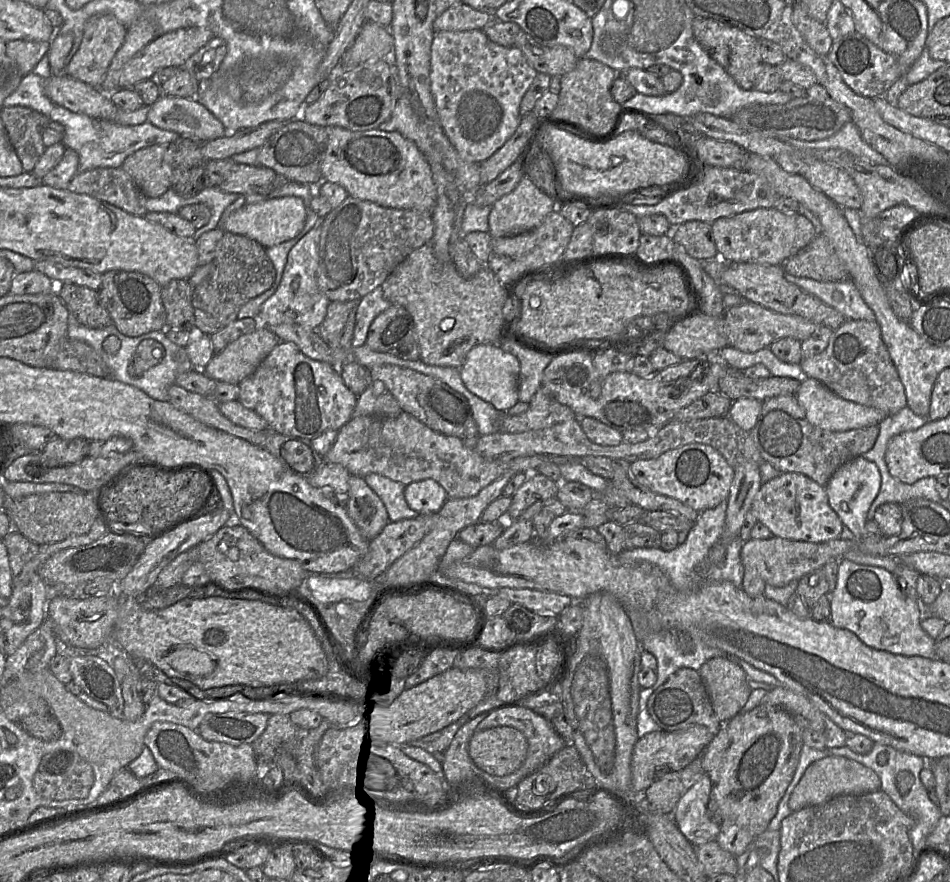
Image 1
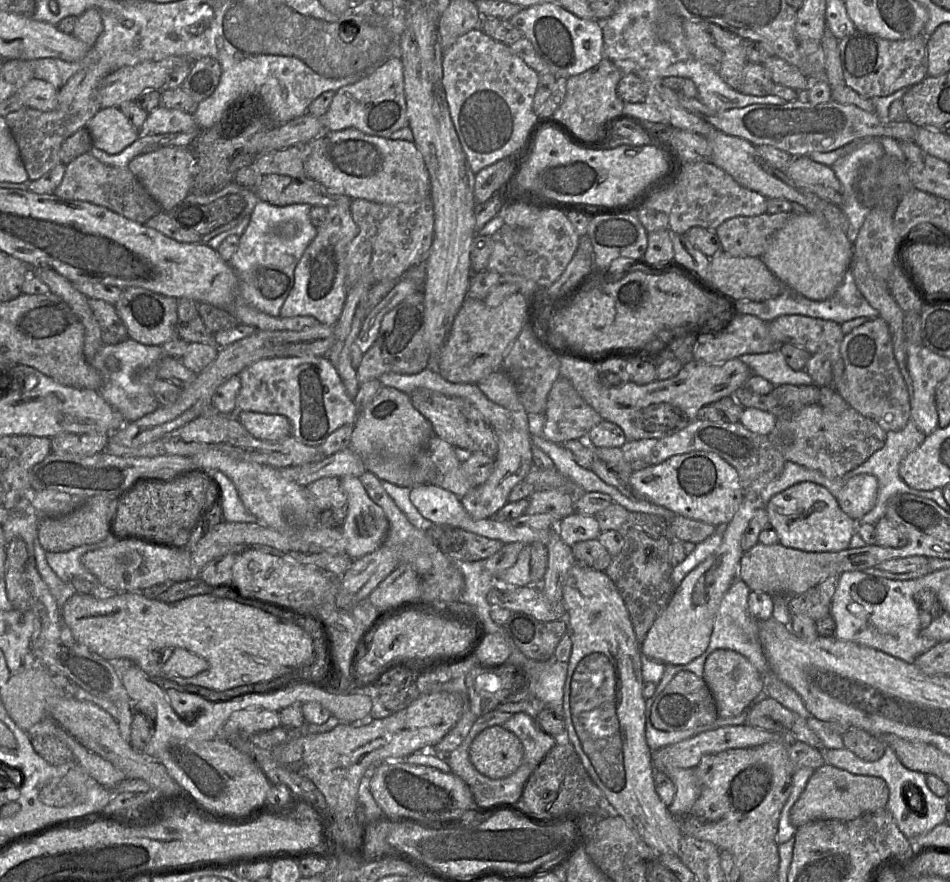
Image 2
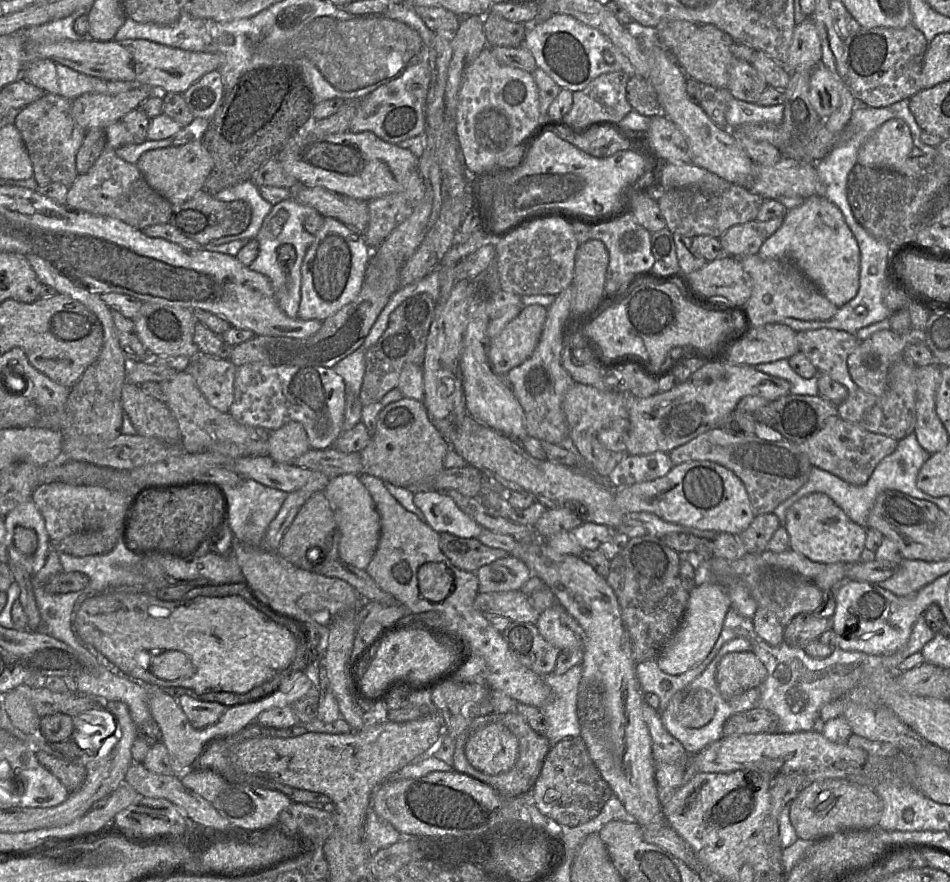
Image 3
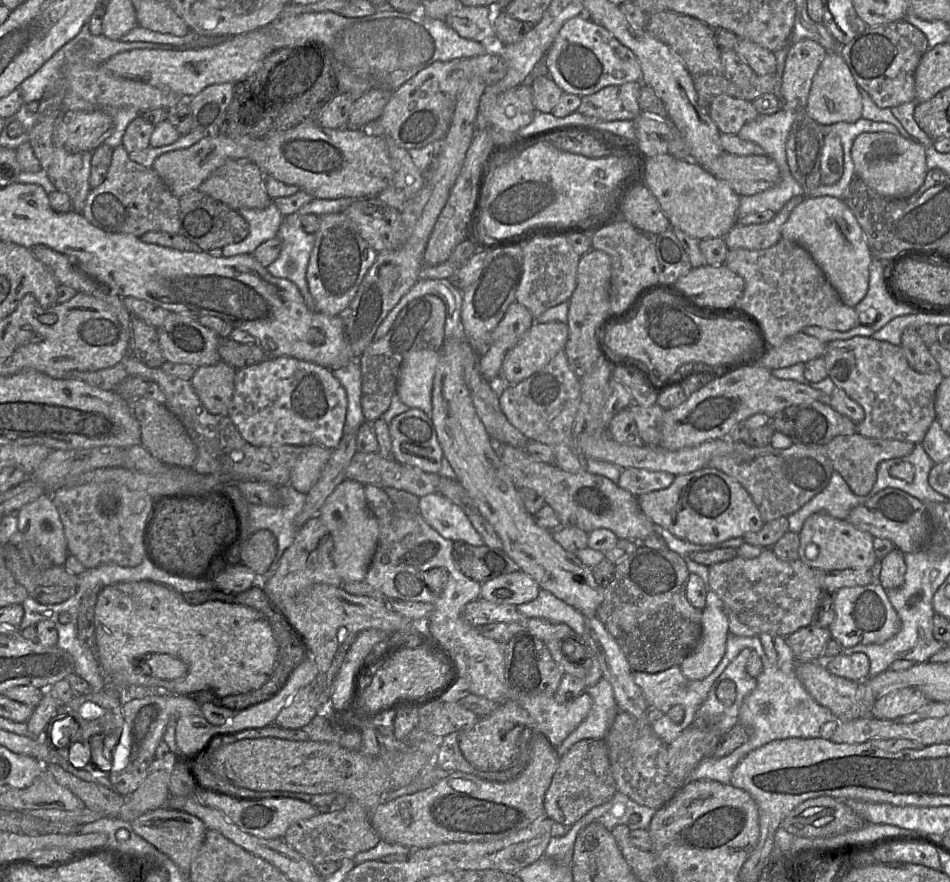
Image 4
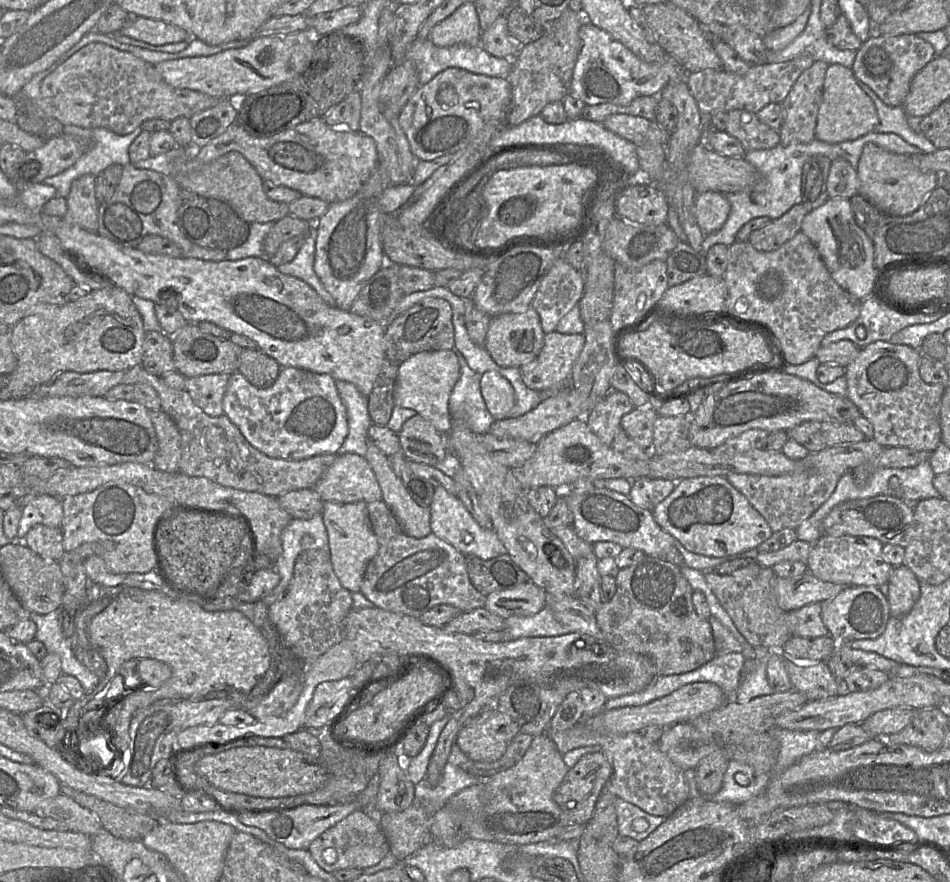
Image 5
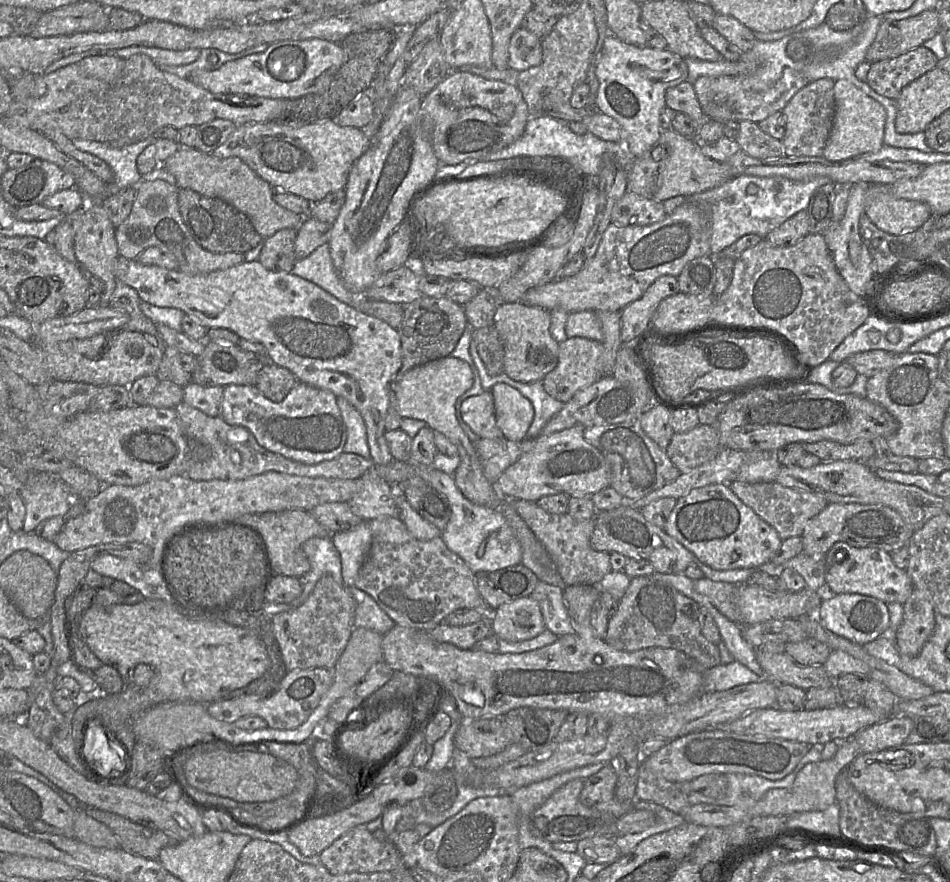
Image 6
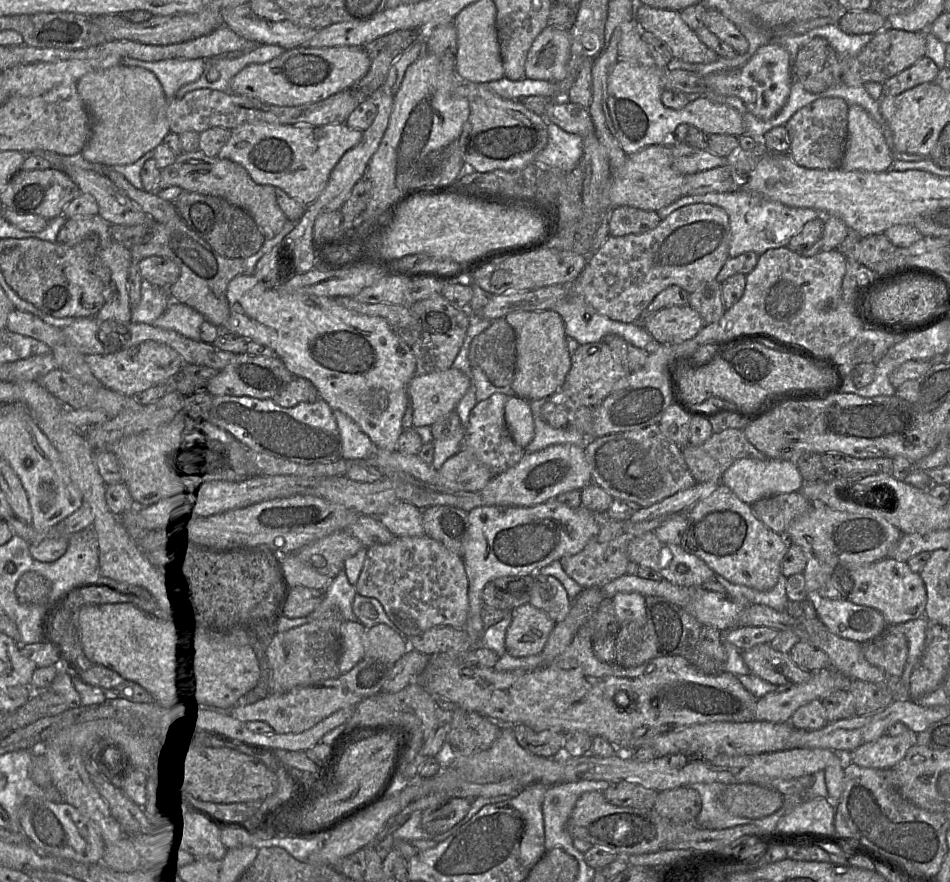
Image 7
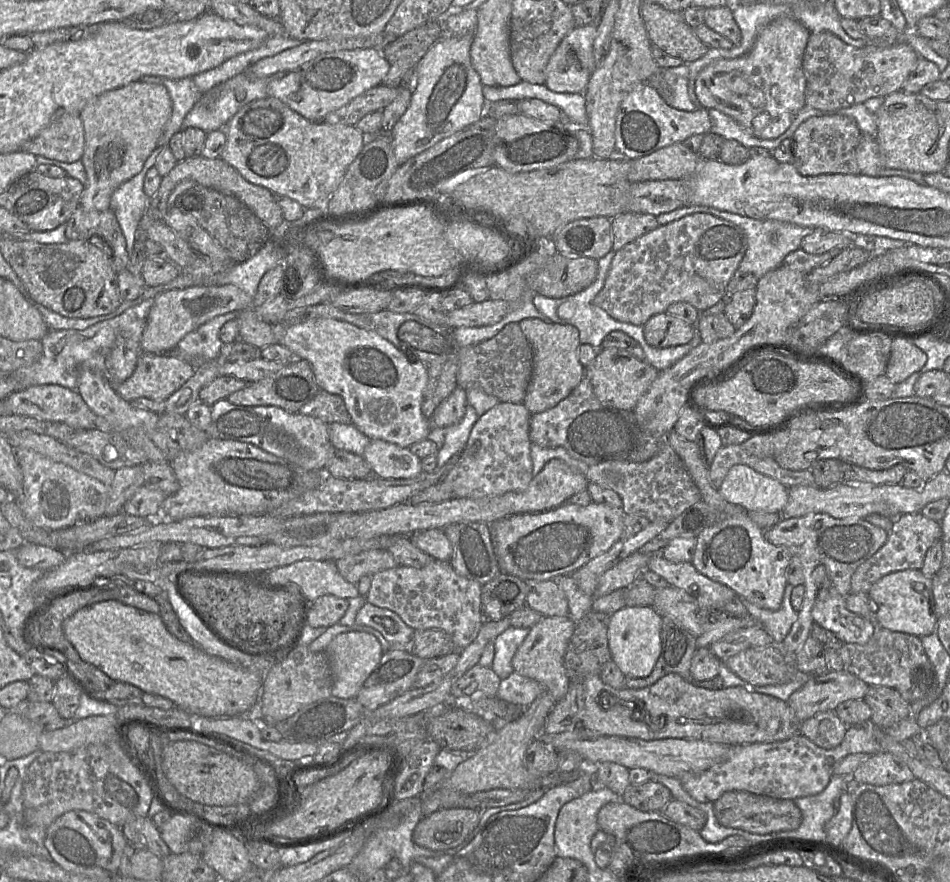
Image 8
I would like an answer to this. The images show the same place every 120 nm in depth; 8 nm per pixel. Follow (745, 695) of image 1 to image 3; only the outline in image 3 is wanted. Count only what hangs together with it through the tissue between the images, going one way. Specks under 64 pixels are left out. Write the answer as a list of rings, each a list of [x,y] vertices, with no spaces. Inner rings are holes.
[[[752,652],[726,654],[718,663],[715,679],[721,695],[729,700],[747,690],[758,689],[767,677],[764,665]]]

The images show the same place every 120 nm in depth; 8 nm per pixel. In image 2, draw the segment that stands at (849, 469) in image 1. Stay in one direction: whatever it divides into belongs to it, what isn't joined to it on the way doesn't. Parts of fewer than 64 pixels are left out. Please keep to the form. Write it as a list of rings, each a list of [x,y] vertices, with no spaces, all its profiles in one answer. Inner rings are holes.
[[[859,474],[847,481],[836,500],[844,513],[859,521],[875,506],[877,495],[877,478],[870,474]]]

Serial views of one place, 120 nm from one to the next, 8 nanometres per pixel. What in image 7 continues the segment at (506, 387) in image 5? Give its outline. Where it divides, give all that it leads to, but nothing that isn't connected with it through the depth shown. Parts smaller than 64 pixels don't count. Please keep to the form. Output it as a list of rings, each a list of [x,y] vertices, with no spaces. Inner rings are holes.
[[[515,395],[509,396],[504,416],[513,441],[522,448],[527,447],[534,435],[534,417],[530,404]]]

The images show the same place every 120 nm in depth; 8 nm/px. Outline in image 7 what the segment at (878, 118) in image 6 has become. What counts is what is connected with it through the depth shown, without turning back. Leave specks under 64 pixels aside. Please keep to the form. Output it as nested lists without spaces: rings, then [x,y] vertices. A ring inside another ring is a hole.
[[[859,105],[848,106],[848,135],[840,168],[845,171],[889,170],[894,155],[878,123]]]

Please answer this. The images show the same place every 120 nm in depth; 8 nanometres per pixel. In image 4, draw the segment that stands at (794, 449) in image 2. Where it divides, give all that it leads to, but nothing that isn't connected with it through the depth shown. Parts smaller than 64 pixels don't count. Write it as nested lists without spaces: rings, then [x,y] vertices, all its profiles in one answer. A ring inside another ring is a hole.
[[[856,432],[852,435],[836,436],[825,447],[834,471],[842,476],[852,492],[856,495],[866,495],[876,481],[879,463],[911,454],[915,444],[893,439],[869,438]]]

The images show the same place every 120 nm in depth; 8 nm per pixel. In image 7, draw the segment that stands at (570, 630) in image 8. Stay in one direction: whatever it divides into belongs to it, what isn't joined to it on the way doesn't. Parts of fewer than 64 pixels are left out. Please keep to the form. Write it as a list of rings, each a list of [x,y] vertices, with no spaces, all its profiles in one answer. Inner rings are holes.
[[[526,603],[510,611],[505,648],[513,657],[539,655],[556,623],[542,610]]]

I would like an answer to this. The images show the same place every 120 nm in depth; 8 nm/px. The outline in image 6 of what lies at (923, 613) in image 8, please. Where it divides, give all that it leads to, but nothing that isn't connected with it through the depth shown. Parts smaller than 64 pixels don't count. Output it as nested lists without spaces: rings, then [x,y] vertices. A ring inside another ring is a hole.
[[[836,542],[826,554],[826,590],[833,594],[861,594],[881,600],[903,604],[915,589],[905,570],[898,568],[890,553],[873,547],[856,548],[845,542]]]

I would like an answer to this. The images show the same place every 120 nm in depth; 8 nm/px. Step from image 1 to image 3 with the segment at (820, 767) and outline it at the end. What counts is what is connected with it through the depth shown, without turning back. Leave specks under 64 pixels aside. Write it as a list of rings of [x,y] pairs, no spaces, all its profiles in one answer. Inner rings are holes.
[[[823,779],[791,801],[789,817],[798,838],[815,842],[841,830],[875,828],[882,813],[883,802],[874,788],[845,779]]]

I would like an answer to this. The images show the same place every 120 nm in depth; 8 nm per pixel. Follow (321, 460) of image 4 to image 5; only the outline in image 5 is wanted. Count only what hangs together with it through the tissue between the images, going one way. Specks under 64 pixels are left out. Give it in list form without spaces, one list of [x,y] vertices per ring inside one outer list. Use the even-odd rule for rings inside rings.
[[[340,452],[313,490],[324,502],[342,504],[383,500],[375,474],[367,460],[358,454]]]

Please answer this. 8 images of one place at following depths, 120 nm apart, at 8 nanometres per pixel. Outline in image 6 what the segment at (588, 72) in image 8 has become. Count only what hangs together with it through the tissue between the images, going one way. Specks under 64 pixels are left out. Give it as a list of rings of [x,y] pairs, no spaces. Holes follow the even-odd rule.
[[[519,28],[509,44],[509,68],[515,72],[527,70],[542,62],[542,39],[529,31]]]

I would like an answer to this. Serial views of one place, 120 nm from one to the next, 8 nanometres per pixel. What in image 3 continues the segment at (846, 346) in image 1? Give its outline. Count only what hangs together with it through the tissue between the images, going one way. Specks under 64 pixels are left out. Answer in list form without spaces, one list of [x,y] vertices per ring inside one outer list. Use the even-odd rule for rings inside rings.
[[[912,326],[907,333],[896,333],[891,329],[879,330],[869,338],[861,341],[858,347],[848,356],[847,366],[852,380],[866,393],[882,395],[886,390],[888,370],[894,363],[904,360],[904,350],[907,344],[925,343],[924,332]]]

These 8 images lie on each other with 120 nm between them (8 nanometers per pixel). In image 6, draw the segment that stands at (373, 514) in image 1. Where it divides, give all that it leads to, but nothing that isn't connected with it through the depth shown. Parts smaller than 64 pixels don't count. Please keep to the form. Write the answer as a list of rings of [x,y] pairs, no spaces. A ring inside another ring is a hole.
[[[362,520],[349,530],[334,532],[330,539],[340,556],[343,581],[351,588],[371,548],[369,521]]]

